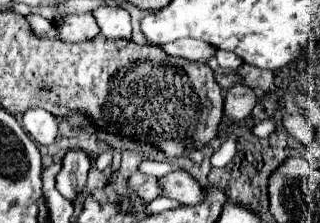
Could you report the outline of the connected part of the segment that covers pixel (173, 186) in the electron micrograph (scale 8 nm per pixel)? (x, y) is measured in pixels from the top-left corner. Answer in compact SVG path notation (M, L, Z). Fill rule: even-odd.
M174 171L160 179L164 195L172 197L184 205L200 205L206 199L202 185L186 171Z

